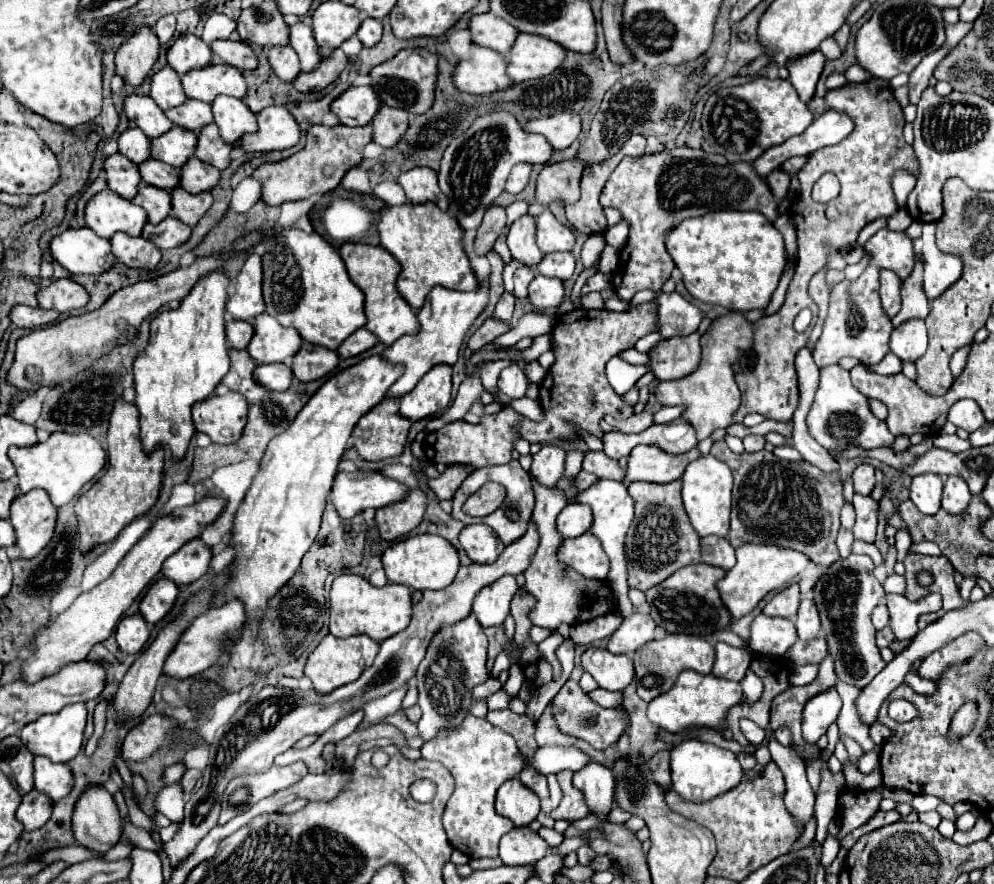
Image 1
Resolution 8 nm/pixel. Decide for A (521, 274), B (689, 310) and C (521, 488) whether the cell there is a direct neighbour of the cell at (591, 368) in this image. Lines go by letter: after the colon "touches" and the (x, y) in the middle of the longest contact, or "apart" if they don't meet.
A: apart
B: touches (658, 315)
C: touches (492, 465)

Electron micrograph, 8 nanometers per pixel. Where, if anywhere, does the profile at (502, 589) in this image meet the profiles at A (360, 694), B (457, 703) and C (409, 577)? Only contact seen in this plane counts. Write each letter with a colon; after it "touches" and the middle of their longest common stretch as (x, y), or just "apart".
A: touches (484, 587)
B: touches (477, 620)
C: apart

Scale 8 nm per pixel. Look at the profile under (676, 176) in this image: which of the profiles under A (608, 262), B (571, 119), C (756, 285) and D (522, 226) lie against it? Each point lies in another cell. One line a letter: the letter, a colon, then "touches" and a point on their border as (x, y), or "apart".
A: touches (617, 264)
B: apart
C: touches (704, 215)
D: apart

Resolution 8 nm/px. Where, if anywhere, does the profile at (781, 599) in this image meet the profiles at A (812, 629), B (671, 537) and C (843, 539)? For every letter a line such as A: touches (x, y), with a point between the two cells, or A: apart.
A: touches (798, 607)
B: apart
C: apart

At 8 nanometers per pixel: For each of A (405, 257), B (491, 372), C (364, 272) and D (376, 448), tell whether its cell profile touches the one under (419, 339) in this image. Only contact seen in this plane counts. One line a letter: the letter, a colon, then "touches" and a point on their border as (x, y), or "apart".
A: touches (449, 289)
B: apart
C: touches (408, 334)
D: touches (392, 397)

